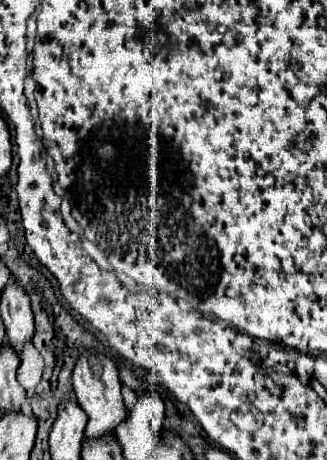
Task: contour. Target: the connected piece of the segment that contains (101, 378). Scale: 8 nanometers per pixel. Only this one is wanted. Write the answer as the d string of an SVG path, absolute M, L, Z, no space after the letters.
M84 350L82 354L78 354L72 372L72 384L80 408L88 414L86 438L100 438L104 434L110 434L126 418L126 406L120 394L122 384L118 378L118 368L108 356L94 350Z

